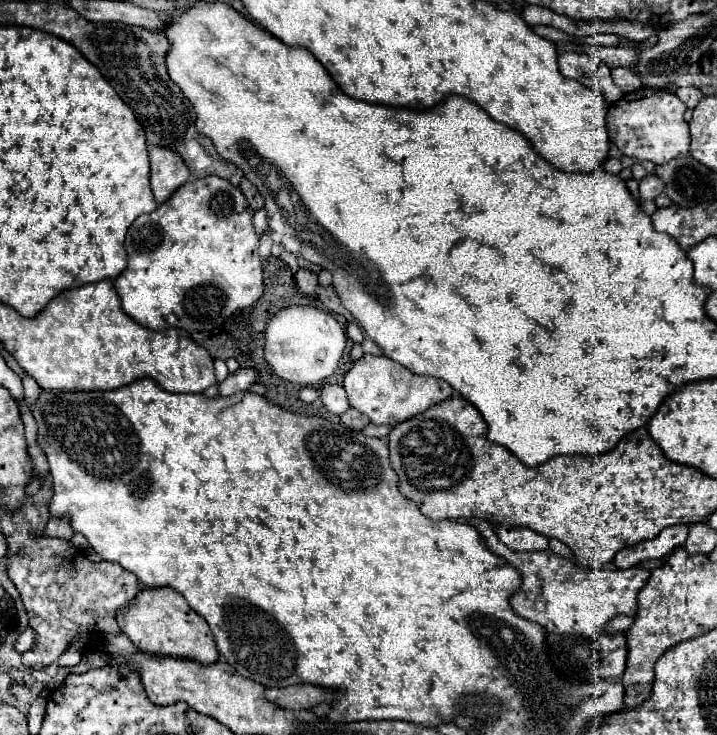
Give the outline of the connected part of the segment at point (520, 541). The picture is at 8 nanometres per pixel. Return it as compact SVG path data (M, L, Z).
M498 525L498 537L500 541L510 547L512 551L544 551L548 547L548 539L536 531L530 531L528 527L506 527Z

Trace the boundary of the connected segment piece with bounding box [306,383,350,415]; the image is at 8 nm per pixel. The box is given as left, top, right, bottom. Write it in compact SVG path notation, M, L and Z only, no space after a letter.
M328 383L328 385L320 387L318 391L306 391L306 395L310 395L310 399L320 399L324 403L324 407L330 413L336 413L336 415L342 415L344 411L350 409L346 393L342 391L340 385L330 385Z

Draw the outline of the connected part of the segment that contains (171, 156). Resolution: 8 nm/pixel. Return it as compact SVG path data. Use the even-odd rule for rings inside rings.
M166 147L150 149L150 183L156 197L156 203L164 203L182 183L190 179L190 171L184 159Z

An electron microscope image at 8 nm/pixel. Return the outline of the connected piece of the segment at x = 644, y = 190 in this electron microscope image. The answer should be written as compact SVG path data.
M650 173L640 181L640 197L642 197L642 201L652 201L662 193L664 193L664 183L656 173Z

